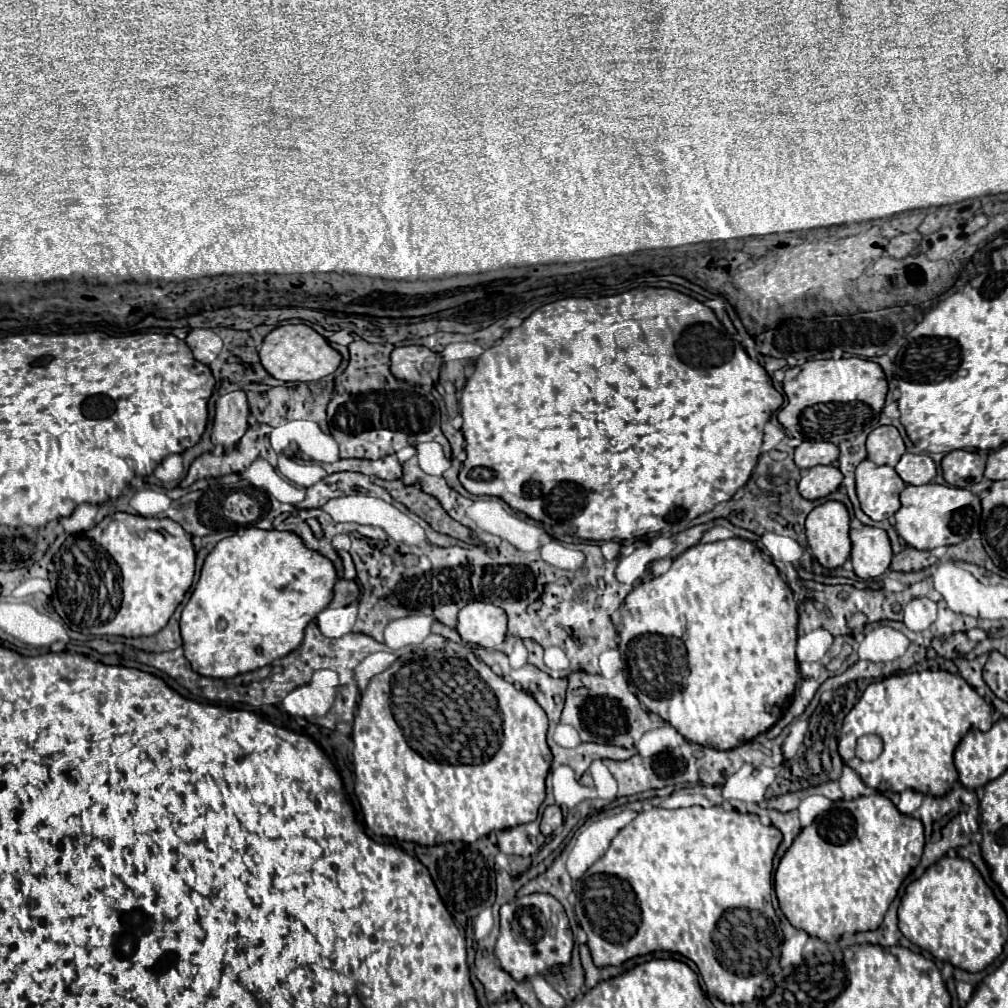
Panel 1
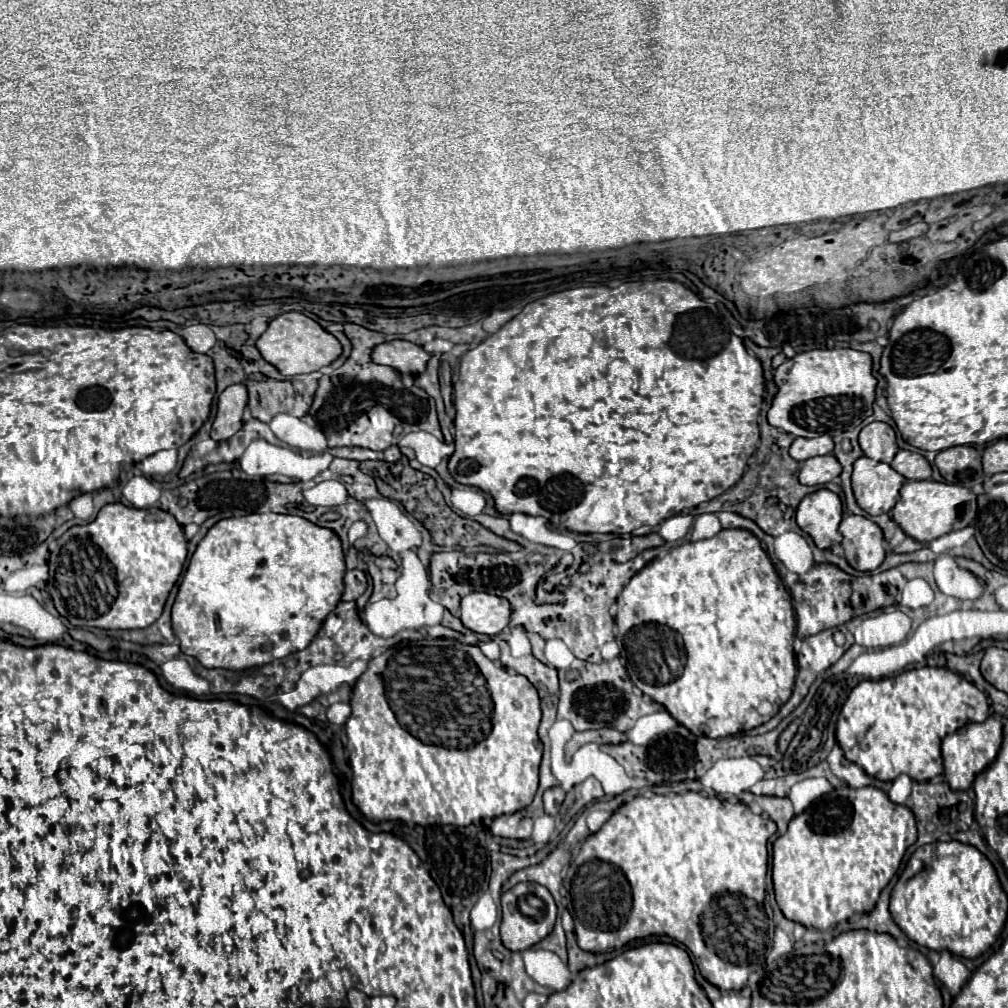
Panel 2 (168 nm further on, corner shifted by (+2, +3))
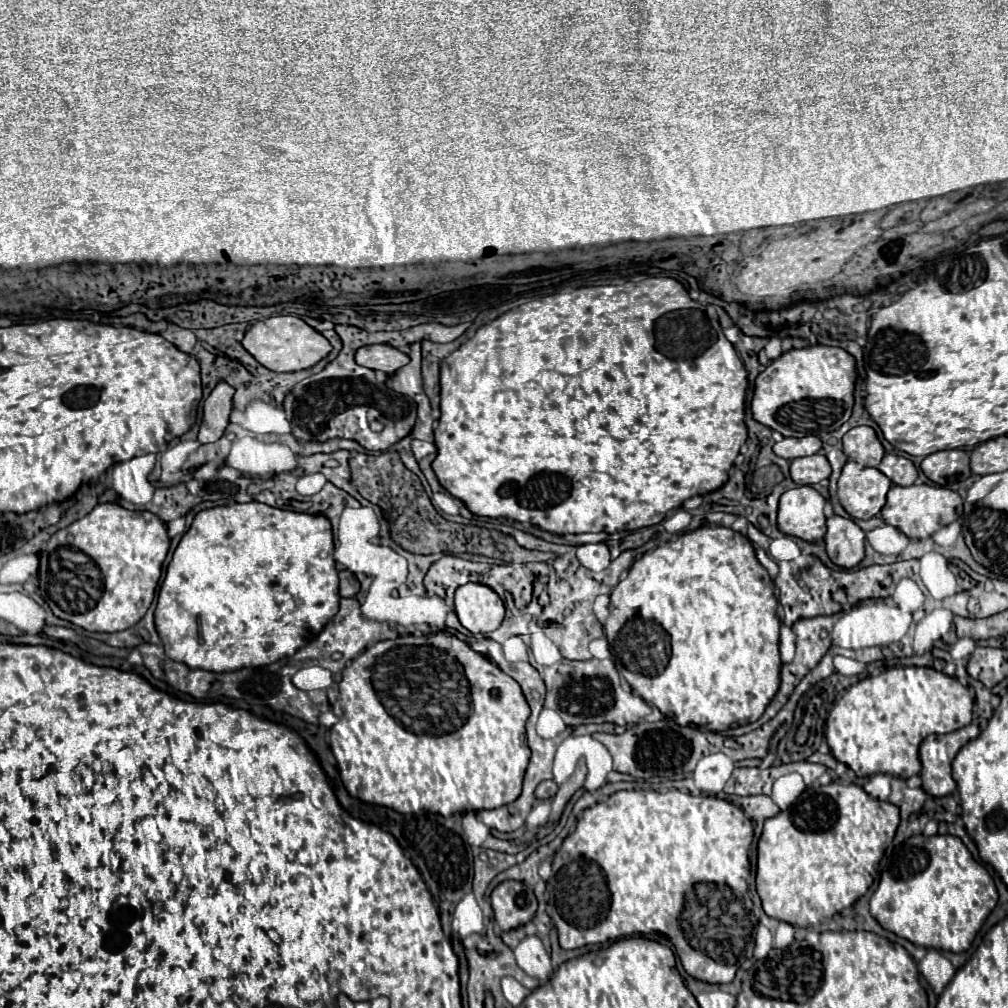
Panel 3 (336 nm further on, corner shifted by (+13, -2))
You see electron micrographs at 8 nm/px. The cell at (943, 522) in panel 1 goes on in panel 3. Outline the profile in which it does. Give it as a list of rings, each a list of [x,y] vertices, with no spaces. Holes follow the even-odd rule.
[[[892,485],[888,491],[888,501],[882,507],[882,519],[900,529],[910,539],[928,539],[938,529],[954,523],[962,509],[962,497],[956,491],[950,491],[946,487],[936,485],[910,485],[900,487]]]

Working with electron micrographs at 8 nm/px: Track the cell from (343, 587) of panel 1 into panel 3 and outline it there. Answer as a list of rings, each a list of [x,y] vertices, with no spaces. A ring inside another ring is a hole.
[[[340,571],[340,597],[356,597],[360,583],[352,571]]]

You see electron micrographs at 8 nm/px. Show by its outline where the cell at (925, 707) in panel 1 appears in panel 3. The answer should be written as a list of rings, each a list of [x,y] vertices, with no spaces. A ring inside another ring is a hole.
[[[892,667],[884,675],[862,679],[850,685],[834,703],[826,719],[826,741],[836,761],[846,763],[858,777],[886,773],[892,777],[914,777],[920,773],[920,743],[928,735],[942,735],[966,727],[972,721],[974,699],[954,677],[934,671],[932,667]]]

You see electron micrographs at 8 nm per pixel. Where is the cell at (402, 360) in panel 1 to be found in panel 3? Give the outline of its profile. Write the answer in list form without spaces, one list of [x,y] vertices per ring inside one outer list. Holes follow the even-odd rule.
[[[366,345],[356,353],[356,363],[374,371],[384,371],[388,375],[396,373],[400,367],[410,363],[410,357],[390,345]]]

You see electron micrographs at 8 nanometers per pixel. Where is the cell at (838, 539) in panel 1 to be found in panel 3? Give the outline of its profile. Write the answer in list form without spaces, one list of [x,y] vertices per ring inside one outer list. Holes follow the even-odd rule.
[[[794,487],[780,497],[778,529],[786,535],[816,543],[826,535],[826,499],[814,487]]]

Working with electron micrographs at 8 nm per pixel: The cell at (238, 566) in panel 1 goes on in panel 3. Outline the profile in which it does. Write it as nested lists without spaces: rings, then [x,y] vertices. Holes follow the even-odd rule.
[[[234,503],[230,507],[214,507],[214,509],[206,509],[200,511],[194,517],[192,527],[184,533],[180,545],[176,547],[172,561],[166,569],[166,577],[162,581],[160,593],[158,593],[158,603],[156,603],[156,629],[158,635],[164,643],[166,655],[174,661],[182,661],[186,663],[190,669],[204,669],[204,671],[214,671],[214,673],[222,673],[222,671],[236,671],[242,667],[262,667],[262,665],[270,665],[276,663],[282,657],[290,657],[294,655],[300,647],[308,645],[312,639],[318,637],[318,633],[322,631],[322,625],[326,625],[326,621],[330,621],[330,617],[334,617],[334,613],[338,611],[338,573],[334,567],[334,543],[332,543],[332,527],[330,521],[322,515],[314,517],[314,515],[306,515],[306,513],[294,513],[294,511],[282,511],[282,509],[274,509],[268,507],[264,503]]]

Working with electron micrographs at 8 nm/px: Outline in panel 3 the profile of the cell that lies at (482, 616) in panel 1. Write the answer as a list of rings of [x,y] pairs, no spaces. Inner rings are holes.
[[[468,583],[462,589],[456,589],[454,611],[472,635],[486,635],[500,627],[504,619],[504,603],[502,599],[486,585]]]

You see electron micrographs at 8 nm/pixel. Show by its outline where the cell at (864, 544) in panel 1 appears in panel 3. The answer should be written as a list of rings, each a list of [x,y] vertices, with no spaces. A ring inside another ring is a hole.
[[[830,517],[826,531],[826,551],[832,563],[842,569],[854,569],[864,559],[864,531],[844,517]]]

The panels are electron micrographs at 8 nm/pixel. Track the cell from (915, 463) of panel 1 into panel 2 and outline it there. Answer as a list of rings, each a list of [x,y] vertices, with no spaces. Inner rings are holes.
[[[899,450],[895,454],[893,462],[891,462],[891,468],[897,470],[907,480],[927,480],[927,478],[931,478],[929,462],[921,454],[917,454],[917,452]]]

